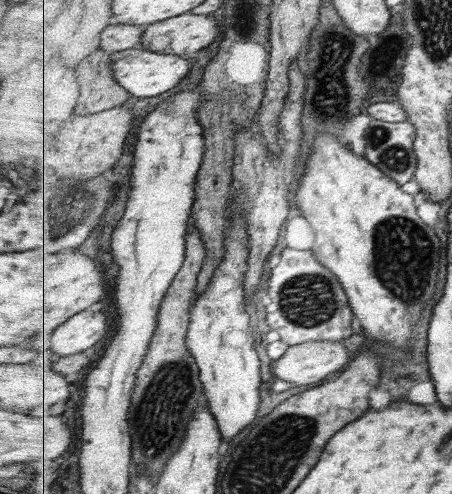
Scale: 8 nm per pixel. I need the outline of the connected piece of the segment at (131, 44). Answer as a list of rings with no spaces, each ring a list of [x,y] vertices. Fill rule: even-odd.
[[[112,23],[107,26],[100,34],[99,48],[118,53],[124,50],[139,47],[143,34],[146,30],[145,25],[117,24]]]

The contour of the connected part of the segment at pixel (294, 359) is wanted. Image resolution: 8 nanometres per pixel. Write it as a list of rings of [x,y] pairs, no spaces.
[[[307,342],[290,346],[277,361],[271,363],[272,374],[289,382],[291,387],[309,386],[330,380],[351,362],[351,352],[341,342]]]

